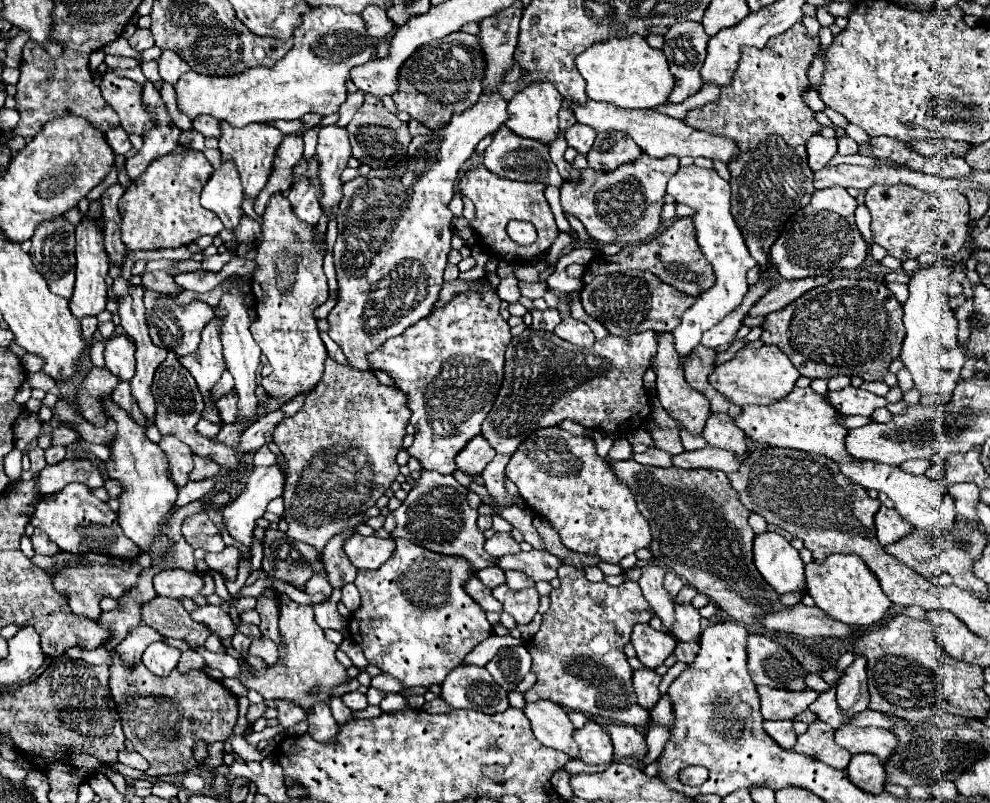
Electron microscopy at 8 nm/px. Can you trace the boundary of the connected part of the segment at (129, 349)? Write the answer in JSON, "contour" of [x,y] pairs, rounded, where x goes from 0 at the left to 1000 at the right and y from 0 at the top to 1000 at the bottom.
{"contour":[[[123,415],[107,422],[107,435],[105,435],[107,455],[123,474],[131,474],[135,469],[135,457],[137,457],[135,440],[137,440],[135,425],[129,417]]]}

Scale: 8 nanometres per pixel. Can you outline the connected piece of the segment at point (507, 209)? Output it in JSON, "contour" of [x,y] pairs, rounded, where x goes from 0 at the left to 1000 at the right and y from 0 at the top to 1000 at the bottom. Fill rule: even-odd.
{"contour":[[[487,205],[481,208],[479,213],[471,215],[471,220],[465,223],[463,238],[467,243],[471,243],[473,248],[477,248],[477,253],[481,255],[481,268],[475,275],[475,283],[483,293],[485,308],[493,318],[511,323],[513,328],[539,328],[545,318],[549,318],[558,308],[560,298],[564,295],[564,283],[560,275],[558,260],[549,245],[549,235],[552,235],[552,230],[547,230],[547,228],[523,228],[523,225],[503,223],[501,218],[495,218],[493,213],[489,213]],[[515,273],[537,278],[543,288],[543,298],[531,308],[519,303],[511,293],[511,280]]]}

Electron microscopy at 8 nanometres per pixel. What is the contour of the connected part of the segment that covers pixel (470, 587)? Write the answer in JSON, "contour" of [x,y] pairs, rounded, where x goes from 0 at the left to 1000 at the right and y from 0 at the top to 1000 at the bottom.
{"contour":[[[477,716],[473,724],[471,724],[471,738],[489,758],[489,761],[501,761],[501,763],[507,763],[507,753],[497,743],[497,736],[481,719]]]}

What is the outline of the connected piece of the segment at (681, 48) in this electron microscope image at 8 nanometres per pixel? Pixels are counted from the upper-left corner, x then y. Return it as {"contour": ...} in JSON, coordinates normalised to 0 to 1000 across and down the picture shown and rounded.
{"contour":[[[689,29],[689,31],[681,31],[677,34],[677,39],[671,44],[671,68],[675,73],[675,83],[677,83],[677,91],[681,96],[681,111],[679,111],[679,118],[675,118],[673,123],[673,131],[677,128],[689,128],[693,126],[697,118],[703,118],[711,101],[707,96],[707,86],[711,81],[711,73],[713,73],[713,56],[715,56],[715,44],[711,41],[711,34],[707,29]]]}

